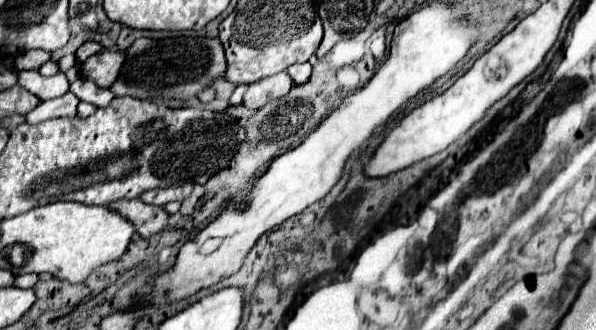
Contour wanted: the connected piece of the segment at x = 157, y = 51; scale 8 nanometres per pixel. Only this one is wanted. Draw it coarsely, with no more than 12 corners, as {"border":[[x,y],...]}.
{"border":[[136,39],[110,87],[192,99],[226,75],[220,39]]}

